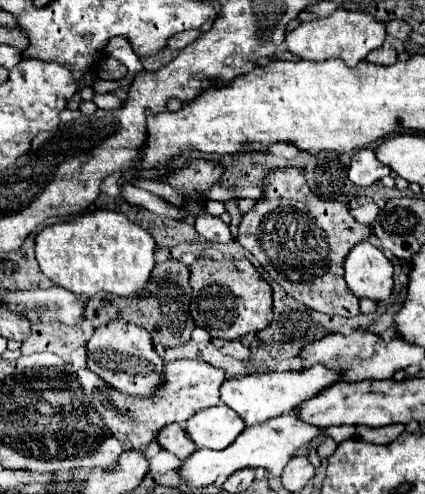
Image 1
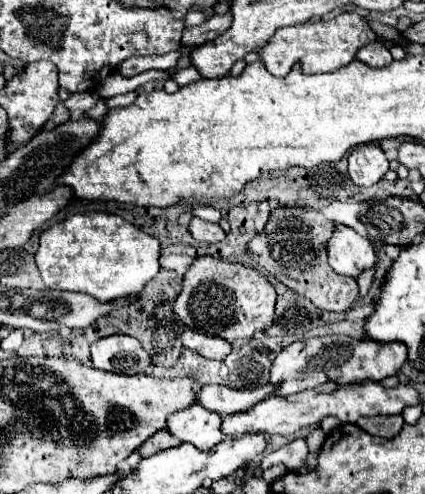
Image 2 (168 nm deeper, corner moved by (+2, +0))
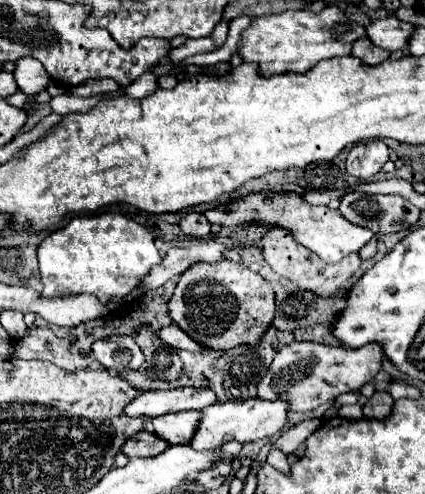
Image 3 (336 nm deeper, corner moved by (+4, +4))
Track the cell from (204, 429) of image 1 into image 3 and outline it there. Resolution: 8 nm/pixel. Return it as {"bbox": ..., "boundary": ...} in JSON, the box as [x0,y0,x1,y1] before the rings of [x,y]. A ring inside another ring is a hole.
{"bbox":[152,412,200,444],"boundary":[[[174,412],[152,418],[152,428],[158,432],[168,444],[190,442],[200,424],[200,412]]]}

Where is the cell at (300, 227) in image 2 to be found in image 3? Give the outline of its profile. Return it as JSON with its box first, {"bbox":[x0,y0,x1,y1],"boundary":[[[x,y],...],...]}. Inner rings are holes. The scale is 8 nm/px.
{"bbox":[260,226,360,298],"boundary":[[[280,226],[268,228],[268,230],[262,234],[260,242],[262,242],[264,260],[268,262],[268,266],[270,266],[276,274],[288,278],[288,280],[294,282],[296,286],[300,286],[300,288],[304,288],[304,290],[310,290],[310,292],[314,292],[316,296],[322,296],[322,298],[334,296],[334,294],[352,278],[352,274],[354,274],[354,272],[358,270],[358,266],[360,266],[358,254],[356,254],[356,256],[346,256],[340,264],[334,264],[334,266],[324,264],[314,252],[310,252],[310,250],[304,248],[300,242],[296,242],[294,234],[292,234],[288,228],[280,228]]]}

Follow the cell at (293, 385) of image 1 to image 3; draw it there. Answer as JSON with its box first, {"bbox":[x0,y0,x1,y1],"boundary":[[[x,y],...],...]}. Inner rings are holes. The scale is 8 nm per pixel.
{"bbox":[128,388,216,416],"boundary":[[[172,388],[172,390],[150,390],[142,392],[132,404],[128,404],[128,416],[162,416],[180,410],[204,410],[216,404],[216,394],[210,388]]]}

